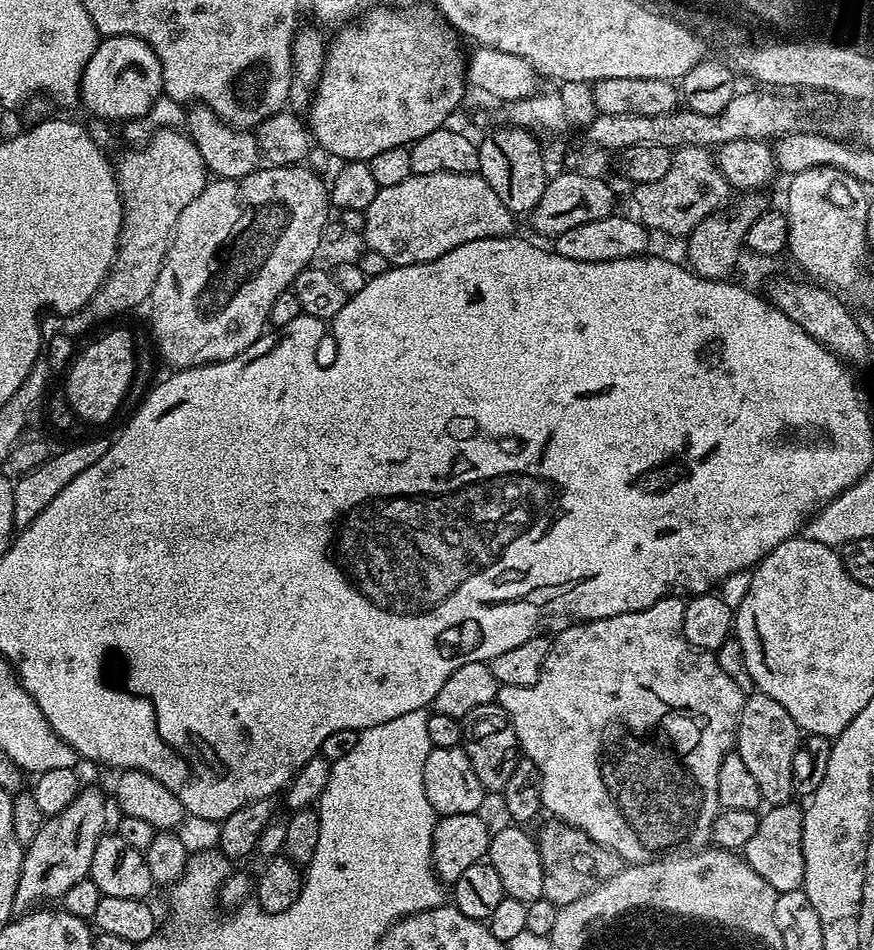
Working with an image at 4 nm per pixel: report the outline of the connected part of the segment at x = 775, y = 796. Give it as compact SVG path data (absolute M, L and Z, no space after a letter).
M759 690L745 695L744 704L740 707L740 717L736 723L735 751L746 762L754 782L758 782L760 799L765 805L787 804L793 799L794 774L792 763L798 750L802 733L800 727L770 698Z

